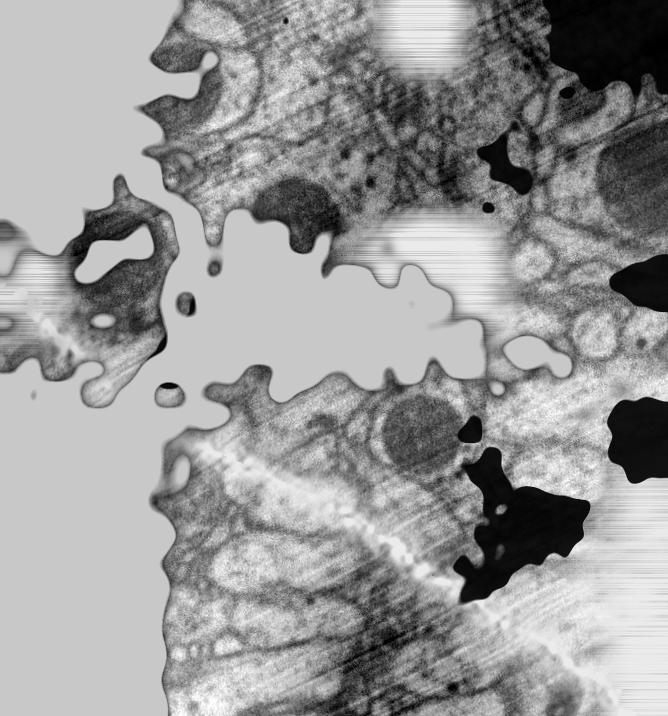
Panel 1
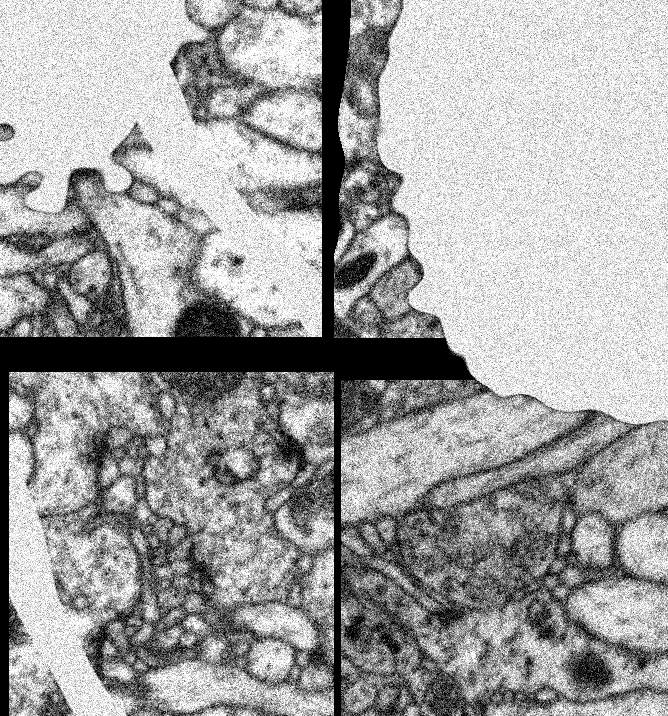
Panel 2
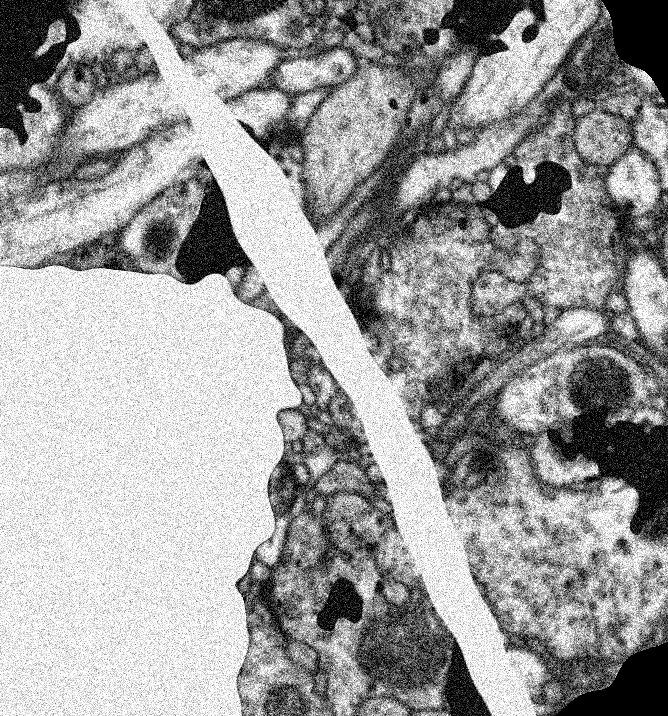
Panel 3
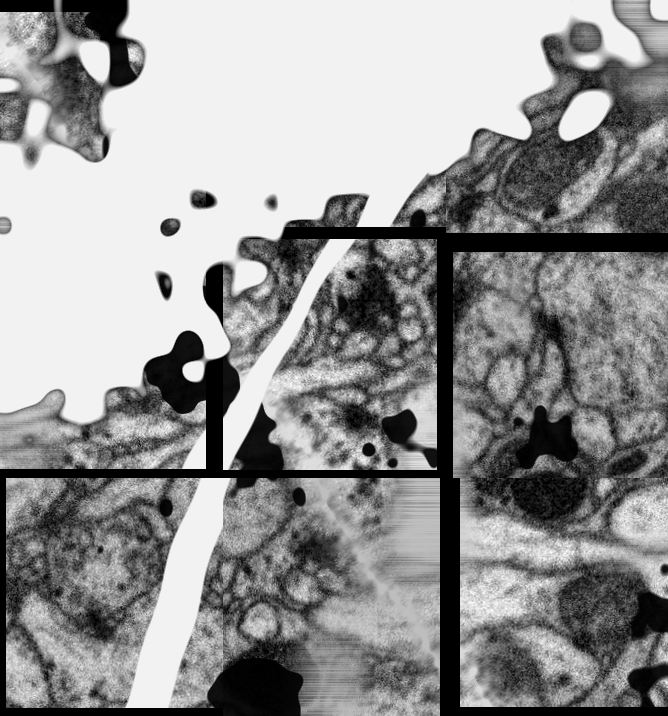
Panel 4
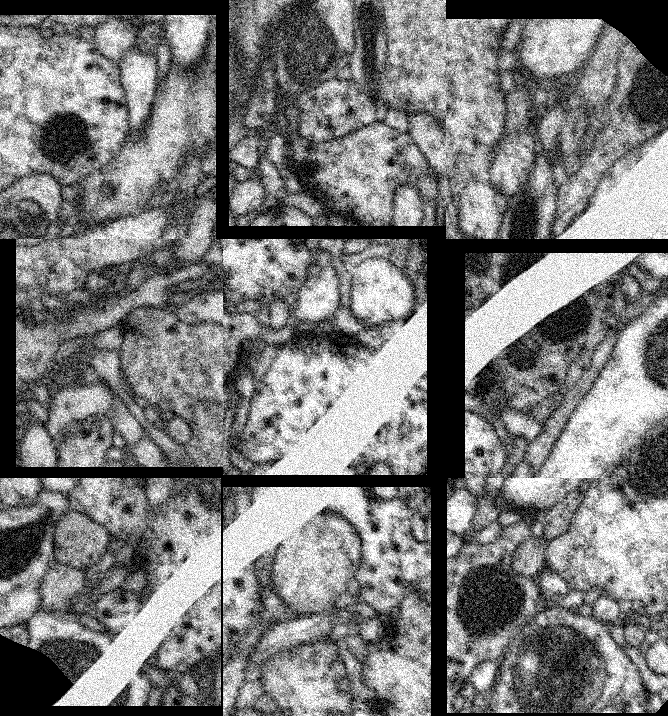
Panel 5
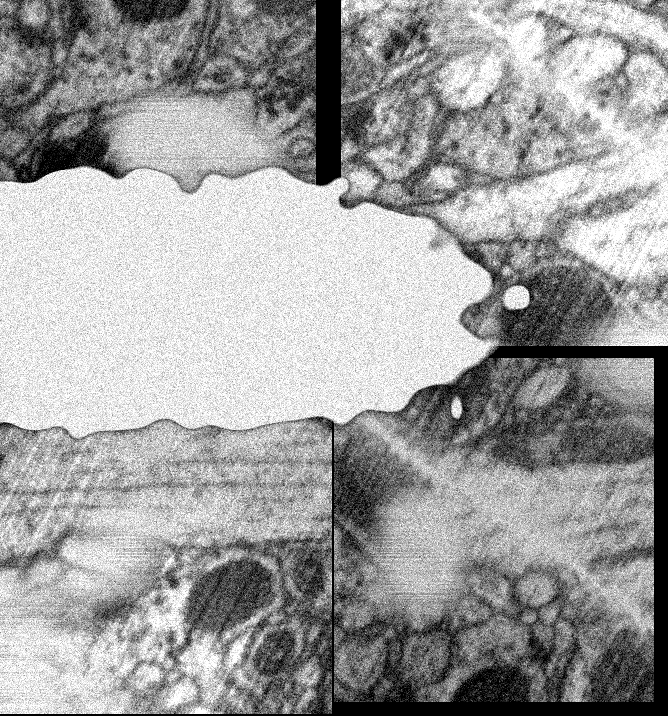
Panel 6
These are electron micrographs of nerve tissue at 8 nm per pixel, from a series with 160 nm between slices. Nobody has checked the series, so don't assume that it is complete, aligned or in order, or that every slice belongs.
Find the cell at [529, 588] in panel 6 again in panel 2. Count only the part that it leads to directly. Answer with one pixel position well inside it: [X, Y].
[391, 238]

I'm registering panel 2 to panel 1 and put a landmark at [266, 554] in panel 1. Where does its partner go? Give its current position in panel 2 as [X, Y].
[592, 602]

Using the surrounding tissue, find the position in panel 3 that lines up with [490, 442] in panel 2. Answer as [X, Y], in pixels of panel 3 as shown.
[481, 98]

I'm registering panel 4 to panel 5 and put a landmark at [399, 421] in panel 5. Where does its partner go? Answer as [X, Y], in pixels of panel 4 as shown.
[346, 486]

